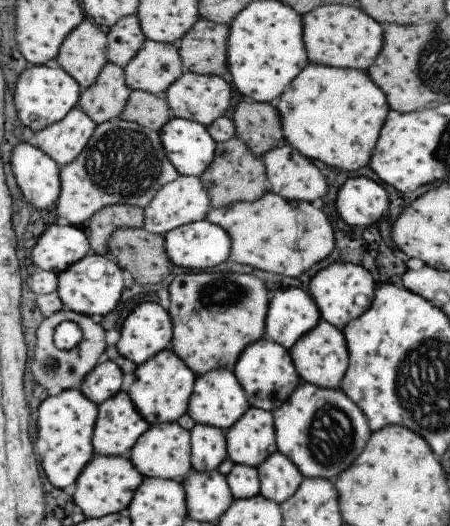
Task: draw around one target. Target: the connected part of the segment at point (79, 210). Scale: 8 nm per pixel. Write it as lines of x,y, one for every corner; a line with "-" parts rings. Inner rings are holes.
112,118
96,125
93,134
89,137
89,142
74,162
69,163
61,170
61,195
53,207
55,216
65,219
68,225
77,228
84,228
88,220
100,211
103,207
109,205
131,205
144,210
149,201
152,201
153,195
173,179
177,179
178,172
167,159
165,151
161,146
159,133
140,127
138,124
124,121
120,118

